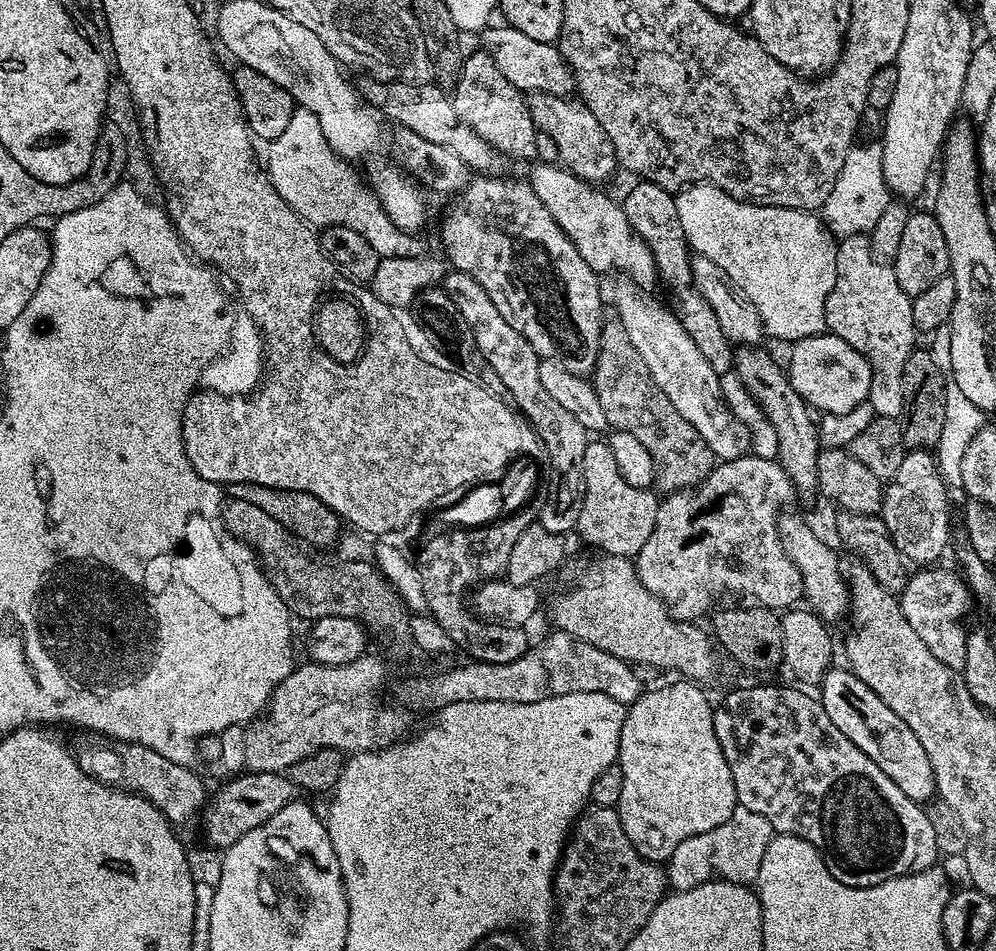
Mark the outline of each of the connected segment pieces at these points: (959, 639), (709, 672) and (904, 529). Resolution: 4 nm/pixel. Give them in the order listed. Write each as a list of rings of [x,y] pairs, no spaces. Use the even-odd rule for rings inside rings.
[[[928,566],[925,572],[909,575],[908,584],[899,593],[900,609],[910,622],[914,634],[926,642],[930,654],[938,658],[946,666],[960,670],[966,658],[966,642],[969,629],[964,626],[964,615],[968,612],[968,603],[973,603],[974,597],[965,583],[963,575],[955,571],[947,572],[940,566]]]
[[[604,554],[599,558],[601,560],[597,564],[589,566],[588,573],[581,578],[577,588],[553,598],[551,627],[557,632],[570,634],[576,640],[590,642],[590,646],[598,646],[598,650],[606,650],[606,654],[614,654],[614,658],[622,658],[633,666],[645,664],[648,668],[680,672],[676,674],[689,682],[710,679],[716,672],[717,649],[713,637],[705,629],[704,633],[699,623],[674,619],[664,602],[642,586],[642,578],[638,578],[636,565],[629,557]]]
[[[911,449],[905,453],[896,475],[885,485],[880,511],[880,519],[905,561],[936,562],[947,546],[949,549],[952,533],[950,534],[947,492],[949,493],[948,485],[931,451]]]

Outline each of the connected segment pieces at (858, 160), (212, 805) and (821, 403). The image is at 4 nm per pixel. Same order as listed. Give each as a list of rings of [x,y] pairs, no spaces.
[[[857,143],[846,154],[842,170],[838,170],[838,182],[830,190],[830,198],[818,209],[818,215],[836,238],[863,236],[872,231],[890,201],[890,191],[883,178],[883,154],[881,145]]]
[[[244,772],[233,775],[207,801],[202,813],[204,836],[217,850],[223,850],[238,842],[242,834],[250,834],[262,822],[270,822],[282,806],[297,799],[298,789],[287,775],[278,772]]]
[[[825,332],[797,340],[791,348],[789,380],[811,409],[821,413],[846,414],[854,406],[867,401],[872,371],[865,356],[848,342]]]

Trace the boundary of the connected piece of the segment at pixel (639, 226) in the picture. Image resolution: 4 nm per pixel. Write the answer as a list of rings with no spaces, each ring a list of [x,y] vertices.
[[[636,182],[636,185],[629,190],[628,197],[622,200],[622,207],[633,232],[642,242],[646,242],[654,258],[659,283],[661,285],[664,283],[668,287],[668,292],[676,303],[674,313],[682,322],[682,330],[690,334],[694,346],[698,346],[700,353],[706,357],[706,362],[710,362],[710,366],[714,366],[716,372],[723,374],[733,371],[734,344],[723,333],[717,315],[714,314],[709,302],[706,302],[698,292],[692,277],[694,256],[688,247],[688,239],[684,237],[682,221],[678,219],[675,195],[657,184]]]

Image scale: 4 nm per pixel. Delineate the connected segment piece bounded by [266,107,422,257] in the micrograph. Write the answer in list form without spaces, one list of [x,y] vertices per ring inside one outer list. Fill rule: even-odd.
[[[297,107],[296,113],[290,118],[290,126],[286,126],[286,131],[278,134],[278,138],[271,141],[267,148],[268,164],[266,160],[266,168],[270,173],[274,190],[278,190],[280,197],[288,202],[289,208],[297,212],[309,224],[320,230],[340,225],[361,232],[363,238],[370,242],[370,245],[381,257],[421,255],[422,248],[420,248],[419,242],[412,237],[415,235],[411,231],[397,228],[395,222],[385,214],[379,200],[375,199],[373,193],[369,191],[370,188],[367,183],[356,184],[356,181],[362,178],[361,173],[359,176],[352,169],[355,167],[335,152],[330,146],[330,142],[326,142],[326,134],[322,132],[318,118],[310,110]]]

